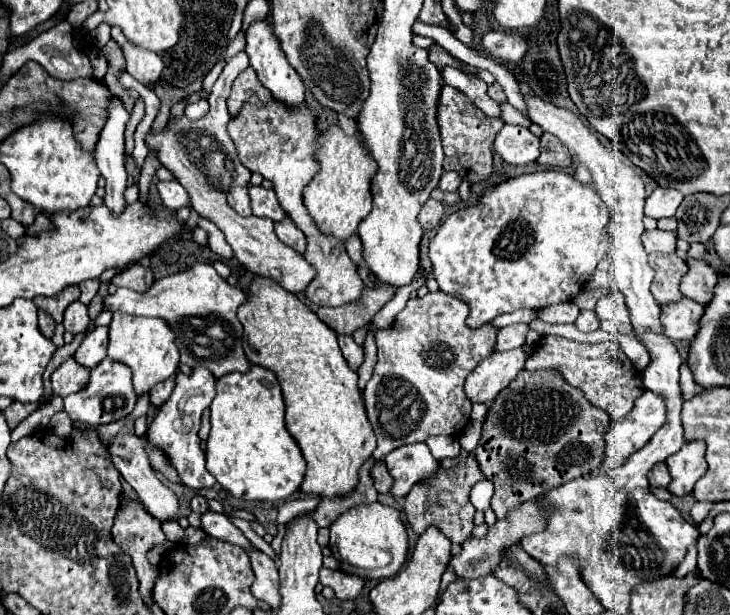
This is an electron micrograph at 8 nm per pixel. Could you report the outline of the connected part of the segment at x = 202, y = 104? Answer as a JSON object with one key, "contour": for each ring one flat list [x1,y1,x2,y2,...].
{"contour":[[199,100,199,102,195,102,195,104,187,104,185,116,187,116,189,120,199,120,199,118,203,118,203,116,207,114,207,110,209,110,209,102,207,102,207,100]]}

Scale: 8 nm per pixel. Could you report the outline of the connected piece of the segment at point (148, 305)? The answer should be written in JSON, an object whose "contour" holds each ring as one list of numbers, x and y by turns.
{"contour":[[197,262,185,272,157,280,147,292,133,292,129,288,117,288,115,294,103,298,103,306,111,312,131,316,157,316,167,322,175,332,177,348,181,352,181,364,191,368,203,366,211,370,215,378,231,372,251,370,251,362,243,350,243,326,237,318,239,306,247,300,247,292,239,286,231,286,221,278,211,264]]}

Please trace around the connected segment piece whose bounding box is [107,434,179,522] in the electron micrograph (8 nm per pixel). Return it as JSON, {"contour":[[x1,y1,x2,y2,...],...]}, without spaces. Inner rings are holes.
{"contour":[[119,434,119,436,115,436,115,438,109,442,107,450,109,450,111,460,113,460,115,468,119,470,119,474,133,486,133,490,139,494,139,500,143,502,145,510,147,510,155,520,159,520,159,522,173,522,173,520,179,518,179,498,177,498,177,494,175,494,171,488,163,486,161,480,157,478,155,470,153,470,151,464,149,464,149,458,147,458,147,454,145,454,145,450,143,450,141,438,133,436,133,434]]}

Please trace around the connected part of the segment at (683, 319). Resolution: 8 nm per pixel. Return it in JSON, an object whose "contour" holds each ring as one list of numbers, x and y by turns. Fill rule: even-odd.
{"contour":[[681,298,679,302,661,306,659,320,663,322,663,334,671,340,693,340,701,316,703,306,691,302,691,298]]}

